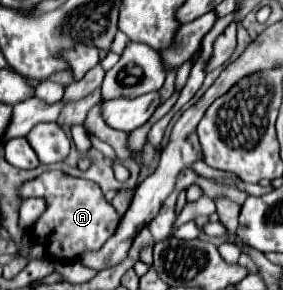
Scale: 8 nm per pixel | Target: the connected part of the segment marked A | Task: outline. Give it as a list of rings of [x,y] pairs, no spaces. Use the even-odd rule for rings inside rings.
[[[49,170],[35,180],[25,182],[25,186],[21,188],[21,196],[41,196],[47,200],[47,210],[33,226],[31,238],[33,242],[43,244],[47,248],[47,256],[53,260],[55,256],[59,260],[75,260],[85,250],[99,250],[103,242],[115,232],[121,220],[121,216],[115,214],[113,206],[105,200],[101,188],[95,182],[69,176],[61,170]]]

